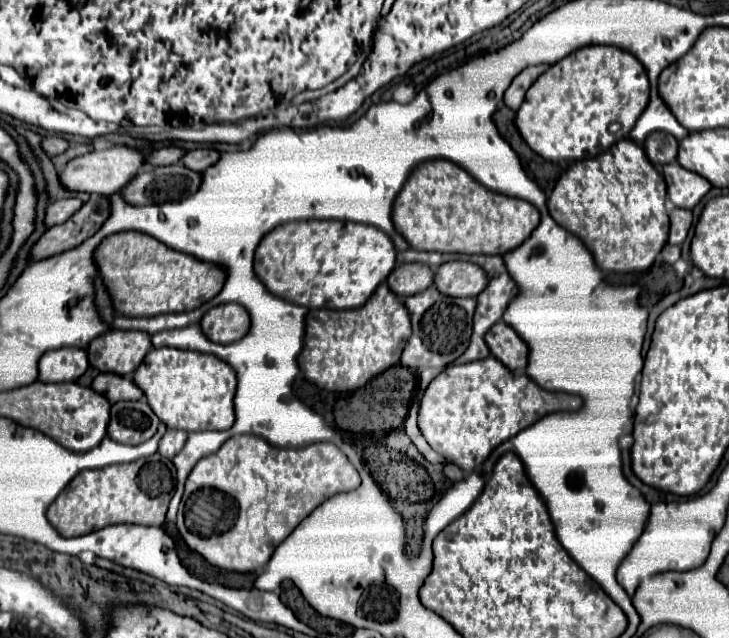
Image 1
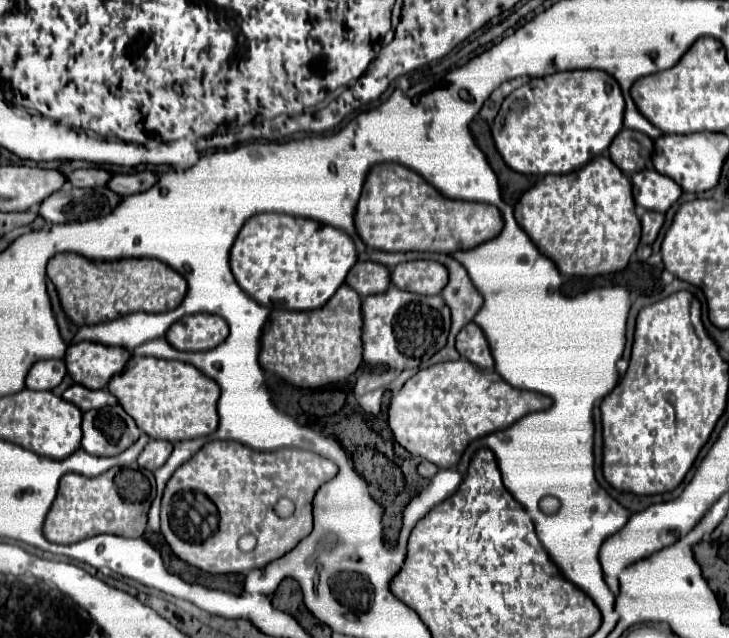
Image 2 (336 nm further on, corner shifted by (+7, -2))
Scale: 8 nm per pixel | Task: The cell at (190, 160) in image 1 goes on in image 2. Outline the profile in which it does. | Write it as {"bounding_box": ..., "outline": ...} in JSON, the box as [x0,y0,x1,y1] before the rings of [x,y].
{"bounding_box":[107,171,157,197],"outline":[[[135,171],[135,173],[123,173],[123,175],[113,175],[107,181],[107,187],[111,191],[115,191],[117,195],[125,197],[131,193],[141,193],[147,187],[153,185],[153,181],[157,181],[157,177],[151,171]]]}

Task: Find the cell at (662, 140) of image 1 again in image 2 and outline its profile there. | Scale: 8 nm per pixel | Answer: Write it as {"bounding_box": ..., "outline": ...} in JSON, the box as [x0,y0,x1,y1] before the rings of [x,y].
{"bounding_box":[609,129,653,173],"outline":[[[621,129],[613,143],[609,145],[609,159],[625,173],[637,173],[645,169],[645,163],[651,159],[653,141],[639,131]]]}

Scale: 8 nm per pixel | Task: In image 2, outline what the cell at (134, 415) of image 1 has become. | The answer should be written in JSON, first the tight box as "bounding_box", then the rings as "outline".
{"bounding_box":[81,405,141,457],"outline":[[[121,405],[83,413],[81,447],[95,457],[113,457],[139,439],[141,431]]]}

